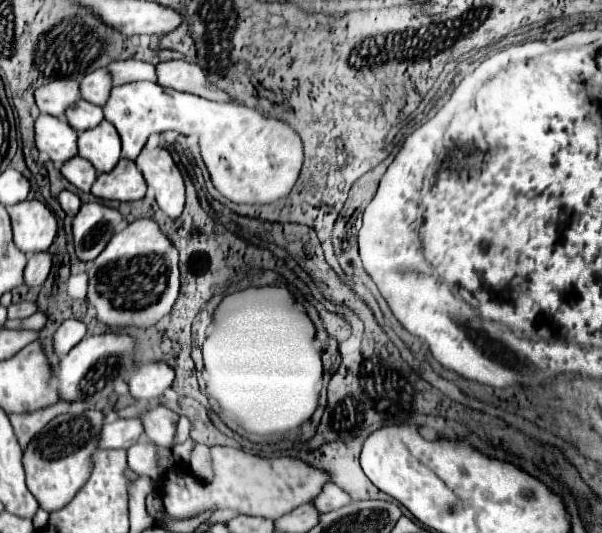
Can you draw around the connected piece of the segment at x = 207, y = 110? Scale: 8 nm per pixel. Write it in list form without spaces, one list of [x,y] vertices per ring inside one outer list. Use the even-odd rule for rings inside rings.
[[[134,82],[128,86],[116,86],[104,104],[104,118],[112,122],[122,138],[122,158],[134,160],[150,134],[162,130],[174,130],[180,134],[198,134],[200,156],[208,168],[214,188],[228,200],[236,204],[272,204],[280,198],[286,198],[296,184],[300,170],[304,166],[304,146],[298,132],[284,120],[270,118],[254,108],[234,102],[212,102],[188,92],[164,90],[156,82]]]

